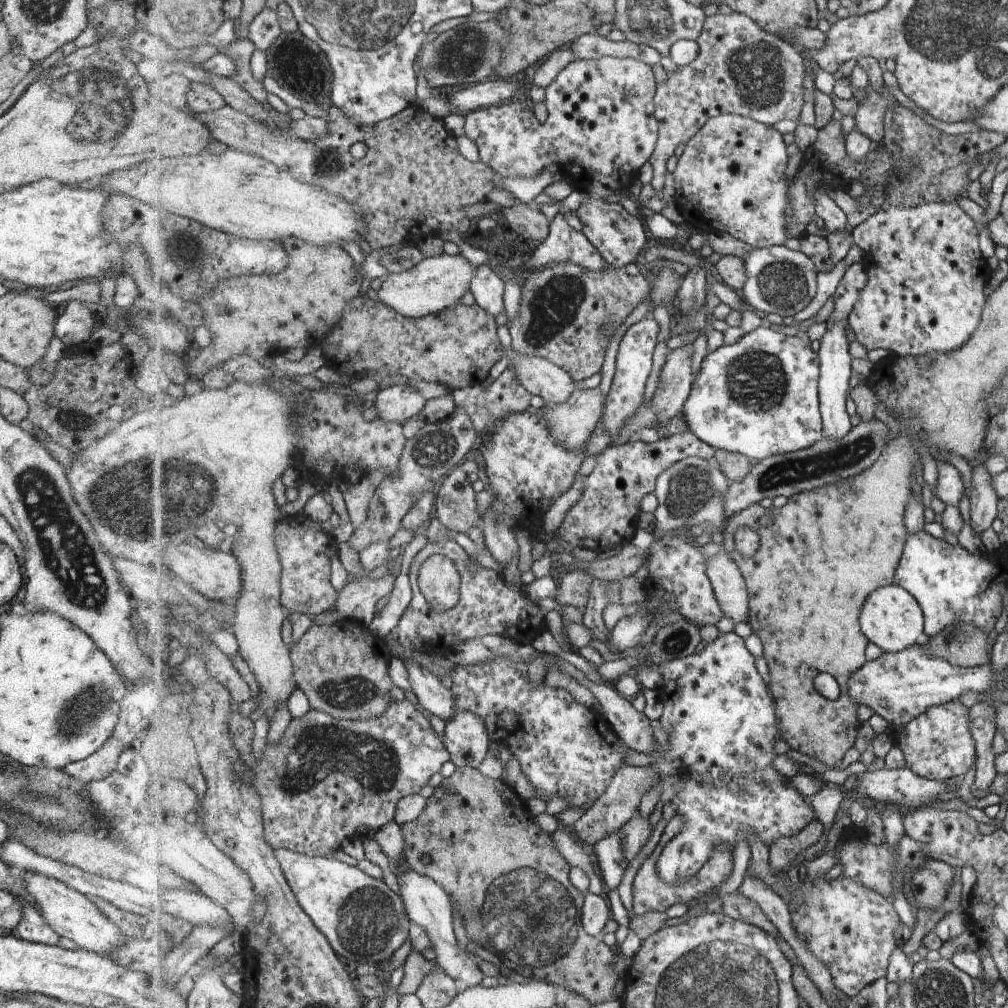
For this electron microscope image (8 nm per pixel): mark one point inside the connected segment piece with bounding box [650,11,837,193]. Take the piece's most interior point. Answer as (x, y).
(742, 68)

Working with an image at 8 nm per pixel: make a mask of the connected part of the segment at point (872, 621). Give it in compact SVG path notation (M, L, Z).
M896 584L874 590L863 605L860 622L865 636L888 653L898 653L924 640L925 615L920 602L904 586Z

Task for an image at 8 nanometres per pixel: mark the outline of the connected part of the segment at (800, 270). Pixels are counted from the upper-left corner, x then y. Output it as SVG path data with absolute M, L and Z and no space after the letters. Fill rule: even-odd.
M785 245L753 248L745 262L748 279L740 293L750 310L759 315L771 312L793 317L813 302L819 270L806 252L794 251Z

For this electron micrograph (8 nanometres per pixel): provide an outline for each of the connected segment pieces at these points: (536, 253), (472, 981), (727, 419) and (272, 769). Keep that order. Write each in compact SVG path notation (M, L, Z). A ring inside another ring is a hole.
M559 214L551 224L551 234L546 240L533 246L525 267L528 271L543 269L551 262L575 263L592 271L602 271L610 265L585 234L573 230L565 222L563 214Z
M407 866L399 872L398 883L410 920L425 930L431 946L437 954L437 962L444 968L444 971L455 980L465 983L466 988L481 985L486 974L479 970L479 966L457 944L457 936L455 936L455 928L453 928L453 912L451 912L454 904L444 886L441 886L434 878L422 875Z
M764 322L754 331L747 333L741 340L735 344L723 344L721 347L715 349L705 356L701 363L701 369L696 374L692 391L682 410L684 420L688 425L689 430L695 433L703 442L709 446L721 449L730 453L739 453L753 460L763 460L769 456L782 455L792 453L793 451L800 451L814 444L817 444L824 437L824 424L822 421L822 414L820 411L820 358L818 354L813 352L811 348L811 340L805 332L798 332L794 336L789 336L770 330Z
M405 699L391 702L381 716L359 720L334 719L325 711L311 709L303 718L292 717L279 743L267 745L263 757L265 757L263 766L265 766L264 775L265 780L267 780L267 788L263 788L261 798L264 830L267 832L266 839L277 851L281 849L294 850L306 855L325 857L331 850L339 849L345 838L357 837L363 828L376 832L382 826L387 825L388 822L393 821L396 817L396 808L399 802L405 797L419 795L420 790L429 784L431 776L435 776L441 770L441 766L450 761L451 754L426 714L422 713L411 700Z

